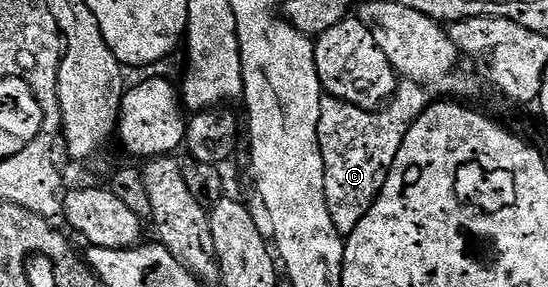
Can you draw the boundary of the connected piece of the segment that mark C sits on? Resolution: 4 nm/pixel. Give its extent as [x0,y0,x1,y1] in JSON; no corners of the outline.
[317,81,429,236]

